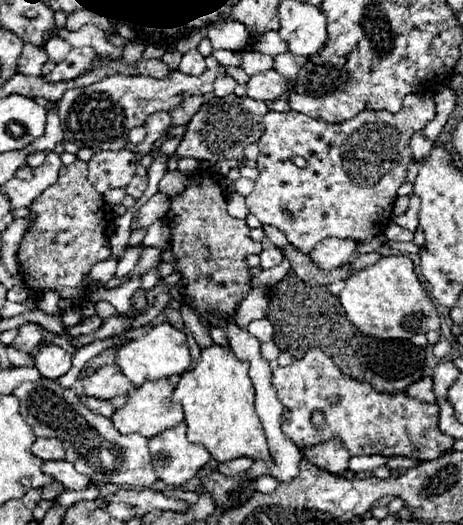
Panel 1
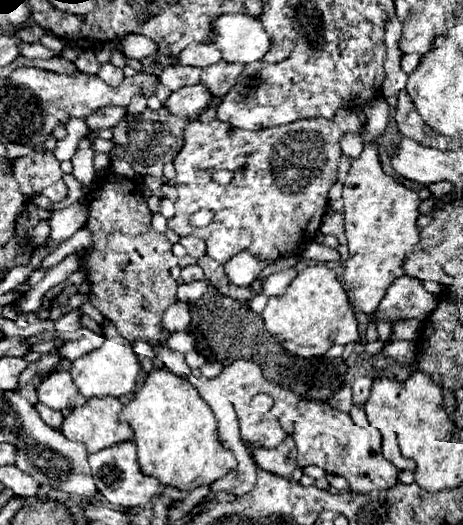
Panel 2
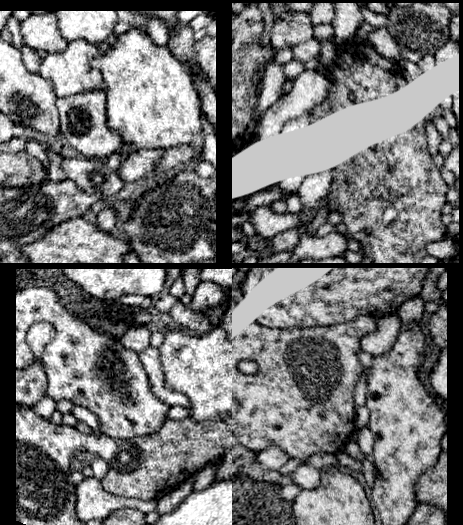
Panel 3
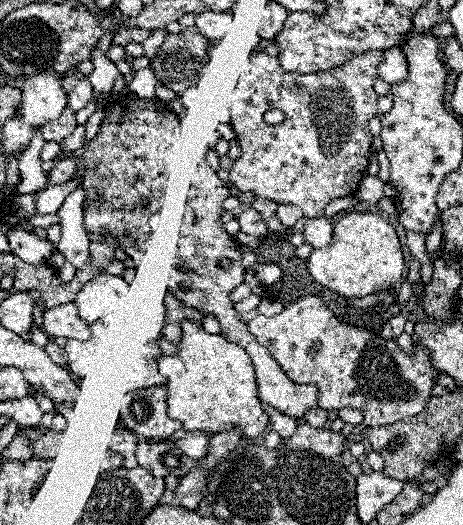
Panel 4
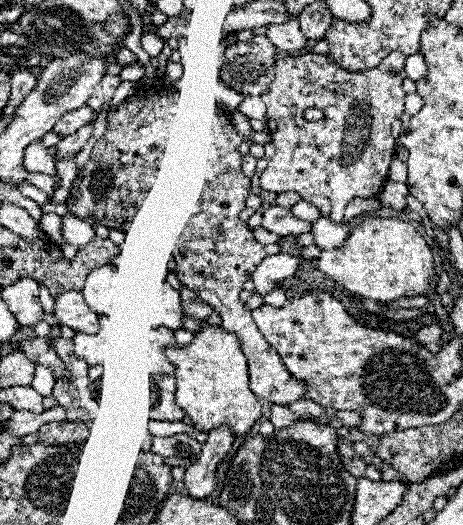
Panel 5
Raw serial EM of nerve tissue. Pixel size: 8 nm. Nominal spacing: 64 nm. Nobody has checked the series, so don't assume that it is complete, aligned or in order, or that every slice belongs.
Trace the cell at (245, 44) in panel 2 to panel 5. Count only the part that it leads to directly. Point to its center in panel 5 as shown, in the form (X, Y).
(345, 3)

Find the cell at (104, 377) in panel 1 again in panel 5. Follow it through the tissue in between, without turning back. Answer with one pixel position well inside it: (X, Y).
(70, 310)

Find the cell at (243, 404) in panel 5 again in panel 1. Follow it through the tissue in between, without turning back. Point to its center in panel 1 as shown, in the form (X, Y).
(219, 401)

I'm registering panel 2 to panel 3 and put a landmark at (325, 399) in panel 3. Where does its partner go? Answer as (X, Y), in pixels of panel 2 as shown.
(300, 197)

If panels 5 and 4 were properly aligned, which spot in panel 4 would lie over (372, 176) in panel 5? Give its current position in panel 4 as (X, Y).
(349, 175)

